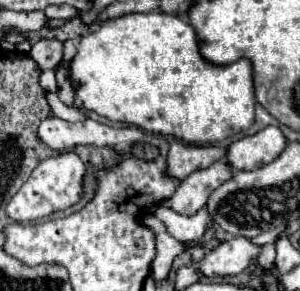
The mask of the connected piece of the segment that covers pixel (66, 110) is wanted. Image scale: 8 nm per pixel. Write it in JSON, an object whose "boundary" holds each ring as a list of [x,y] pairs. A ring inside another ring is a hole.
{"boundary":[[[46,93],[46,101],[48,101],[52,113],[54,113],[56,117],[64,119],[64,121],[84,121],[84,119],[86,119],[76,107],[68,107],[68,105],[64,105],[64,103],[58,99],[56,93]]]}

